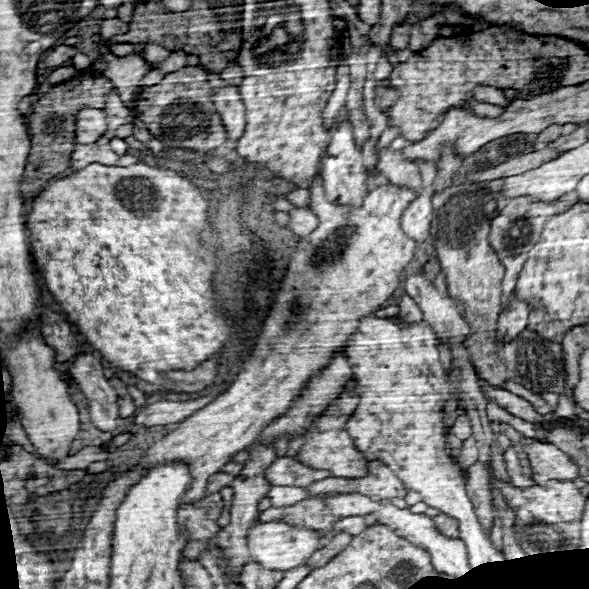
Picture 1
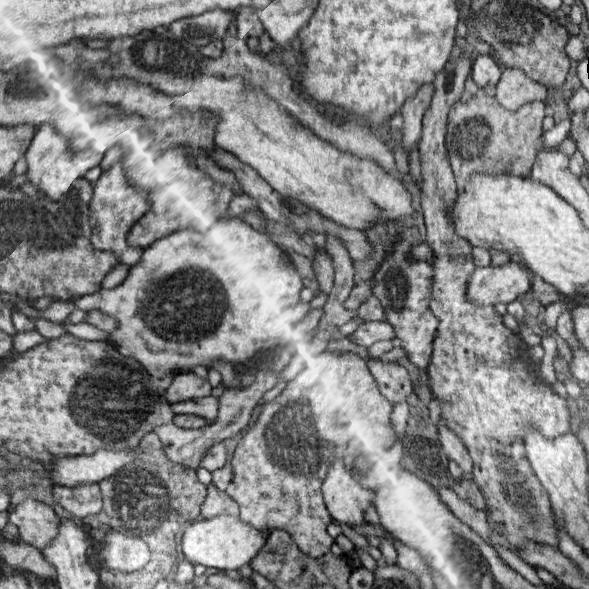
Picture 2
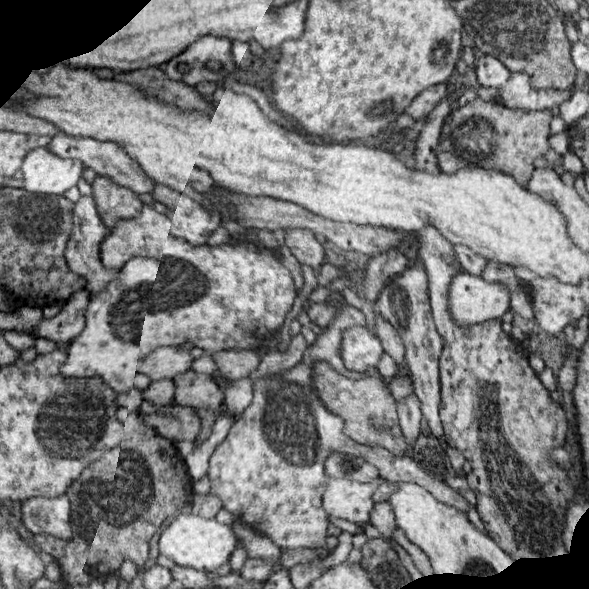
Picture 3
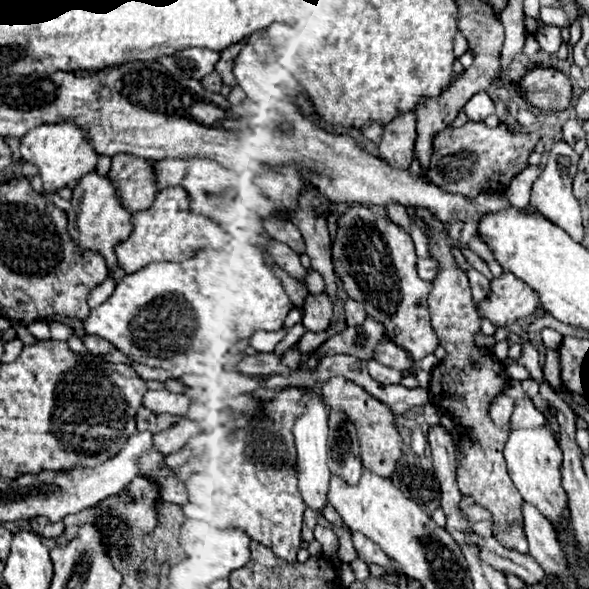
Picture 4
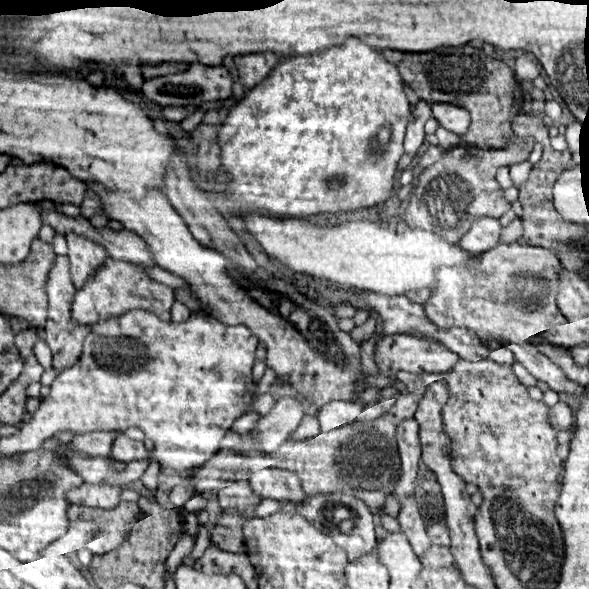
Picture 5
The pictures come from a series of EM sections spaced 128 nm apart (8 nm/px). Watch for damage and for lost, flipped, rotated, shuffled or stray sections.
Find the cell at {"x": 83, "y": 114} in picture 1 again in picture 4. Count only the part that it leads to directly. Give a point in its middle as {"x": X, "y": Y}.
{"x": 480, "y": 106}

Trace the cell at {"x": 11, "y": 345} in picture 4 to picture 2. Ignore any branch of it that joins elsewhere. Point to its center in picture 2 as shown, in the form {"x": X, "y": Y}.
{"x": 24, "y": 342}

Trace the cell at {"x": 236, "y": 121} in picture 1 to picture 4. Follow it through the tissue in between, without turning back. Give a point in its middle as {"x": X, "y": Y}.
{"x": 552, "y": 194}

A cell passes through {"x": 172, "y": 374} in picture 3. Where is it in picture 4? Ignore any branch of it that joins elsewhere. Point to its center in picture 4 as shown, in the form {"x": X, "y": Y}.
{"x": 161, "y": 403}

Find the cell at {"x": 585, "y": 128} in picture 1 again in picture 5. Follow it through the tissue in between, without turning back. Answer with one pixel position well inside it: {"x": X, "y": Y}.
{"x": 412, "y": 523}

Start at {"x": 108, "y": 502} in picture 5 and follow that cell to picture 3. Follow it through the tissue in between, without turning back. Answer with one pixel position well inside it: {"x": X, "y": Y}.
{"x": 172, "y": 422}

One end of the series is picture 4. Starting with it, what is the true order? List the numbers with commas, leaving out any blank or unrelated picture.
4, 2, 3, 5, 1

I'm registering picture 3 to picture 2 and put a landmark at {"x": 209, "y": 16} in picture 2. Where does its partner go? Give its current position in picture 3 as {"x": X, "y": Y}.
{"x": 204, "y": 49}

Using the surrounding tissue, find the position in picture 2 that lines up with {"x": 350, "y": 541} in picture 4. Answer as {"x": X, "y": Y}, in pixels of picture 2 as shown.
{"x": 380, "y": 531}

